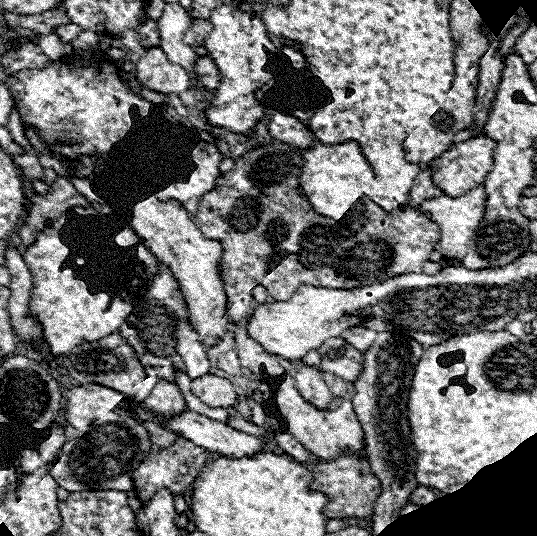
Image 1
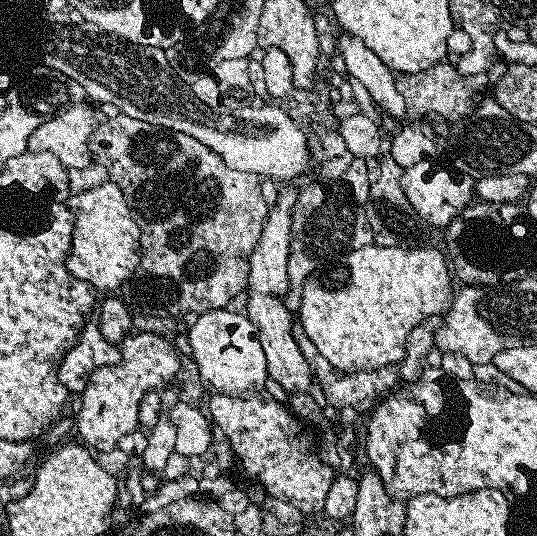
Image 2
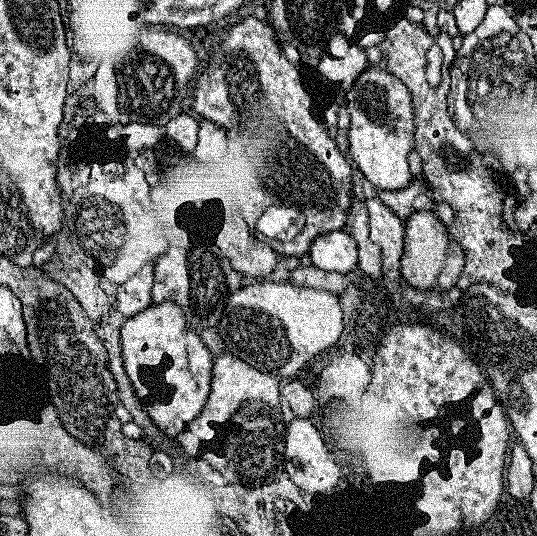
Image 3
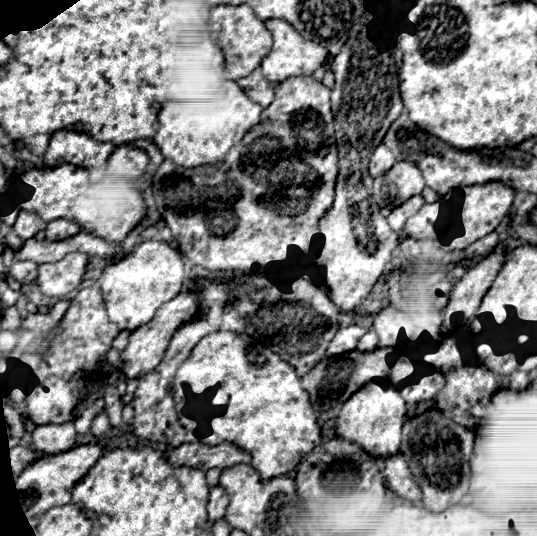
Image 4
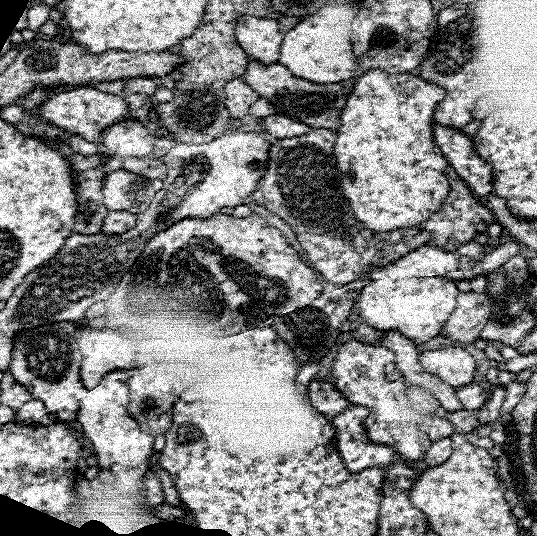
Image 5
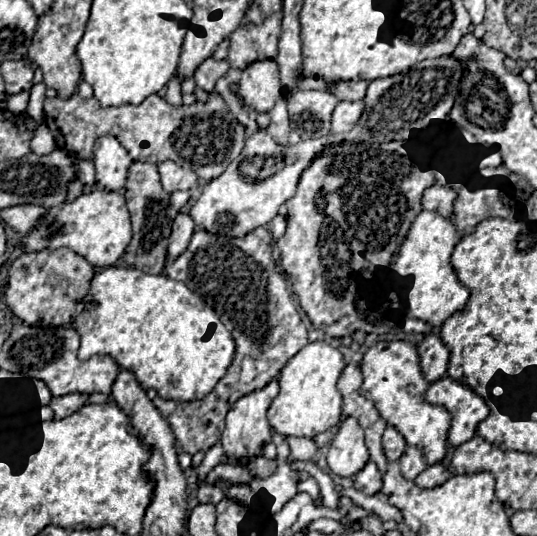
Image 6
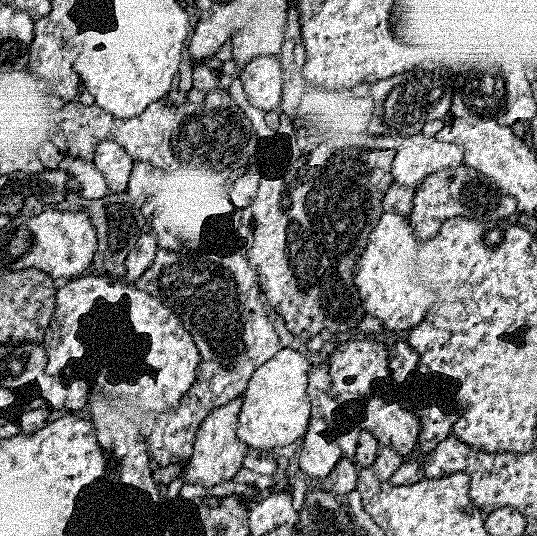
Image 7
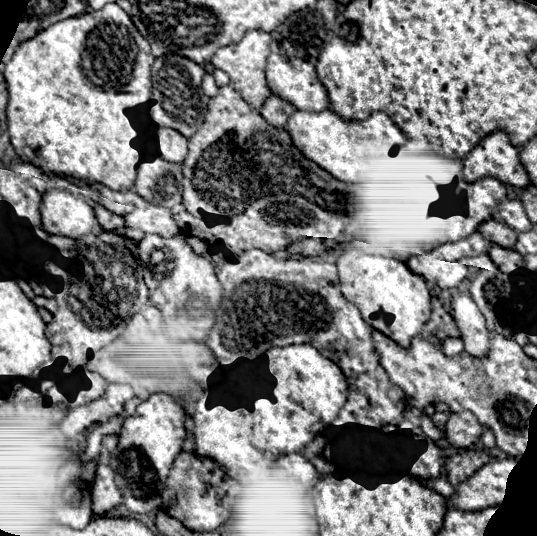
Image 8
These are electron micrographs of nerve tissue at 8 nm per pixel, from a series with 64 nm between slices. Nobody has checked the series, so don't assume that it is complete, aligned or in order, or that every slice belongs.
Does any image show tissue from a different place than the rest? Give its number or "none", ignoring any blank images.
3

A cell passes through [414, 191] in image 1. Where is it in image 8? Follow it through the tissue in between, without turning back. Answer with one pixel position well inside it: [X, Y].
[279, 113]

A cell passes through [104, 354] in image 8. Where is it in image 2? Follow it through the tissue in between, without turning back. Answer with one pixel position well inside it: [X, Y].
[394, 221]

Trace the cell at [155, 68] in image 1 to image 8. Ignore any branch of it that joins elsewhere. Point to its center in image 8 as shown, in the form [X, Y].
[441, 268]

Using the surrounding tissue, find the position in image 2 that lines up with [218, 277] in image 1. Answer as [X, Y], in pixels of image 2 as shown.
[255, 231]

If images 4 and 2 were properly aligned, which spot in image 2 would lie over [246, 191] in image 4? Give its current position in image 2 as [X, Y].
[182, 226]

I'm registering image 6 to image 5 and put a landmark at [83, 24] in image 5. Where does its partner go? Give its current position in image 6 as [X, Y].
[177, 1]

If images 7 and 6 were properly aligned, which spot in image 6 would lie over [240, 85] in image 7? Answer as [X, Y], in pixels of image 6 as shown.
[236, 80]

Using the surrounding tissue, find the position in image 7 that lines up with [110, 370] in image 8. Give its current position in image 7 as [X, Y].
[136, 179]

